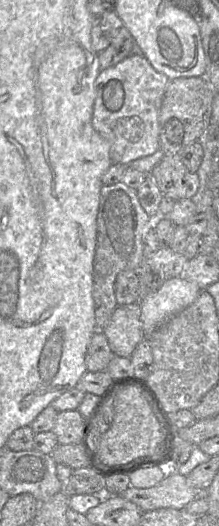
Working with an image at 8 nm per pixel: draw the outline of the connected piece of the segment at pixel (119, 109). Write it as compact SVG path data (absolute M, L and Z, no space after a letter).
M132 53L128 55L124 60L119 62L113 67L109 67L106 69L100 70L94 85L96 91L96 98L93 105L93 113L92 113L92 127L94 130L105 140L107 140L110 144L110 159L112 164L121 164L121 165L128 165L132 161L140 159L142 157L146 157L152 155L159 149L159 124L158 124L158 116L160 107L162 104L162 99L167 87L169 79L162 73L157 72L149 61L141 54L141 53Z

